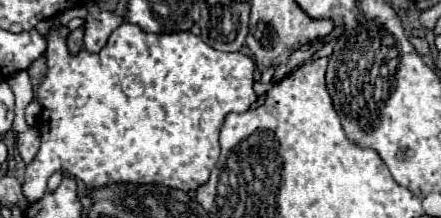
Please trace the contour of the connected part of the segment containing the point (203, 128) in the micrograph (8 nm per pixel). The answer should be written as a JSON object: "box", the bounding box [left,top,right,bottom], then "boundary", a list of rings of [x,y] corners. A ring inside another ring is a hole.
{"box":[22,16,258,202],"boundary":[[[58,16],[50,18],[50,20],[52,20],[52,28],[46,34],[46,40],[48,40],[48,50],[46,50],[48,74],[46,74],[44,82],[40,84],[40,88],[38,88],[38,102],[42,104],[42,116],[40,116],[40,122],[38,122],[38,130],[42,134],[42,144],[40,144],[40,150],[38,150],[36,158],[26,166],[26,176],[24,176],[24,186],[22,186],[26,200],[28,202],[36,202],[38,198],[42,198],[42,194],[46,192],[48,178],[56,170],[62,170],[62,172],[74,176],[76,180],[82,180],[88,188],[104,188],[108,184],[122,184],[124,182],[124,184],[160,184],[160,186],[168,186],[168,188],[176,188],[176,190],[184,190],[186,192],[186,190],[196,190],[198,186],[202,186],[208,180],[212,168],[216,166],[216,160],[220,156],[220,146],[218,146],[218,142],[198,142],[198,140],[202,140],[204,134],[214,136],[212,132],[216,132],[216,138],[218,138],[226,114],[230,114],[230,112],[246,112],[258,100],[258,94],[252,88],[254,86],[254,60],[250,56],[242,54],[242,52],[234,52],[234,54],[218,52],[218,50],[210,48],[208,44],[204,44],[200,40],[200,36],[194,36],[192,32],[150,34],[150,32],[144,32],[140,26],[134,26],[130,22],[124,22],[120,28],[116,28],[112,32],[108,44],[98,54],[80,50],[78,54],[72,56],[68,46],[66,46],[66,40],[58,34],[58,30],[60,30]],[[54,130],[62,130],[62,132],[66,130],[66,136],[62,136],[62,138],[68,138],[68,132],[72,136],[78,134],[82,142],[54,142]]]}

